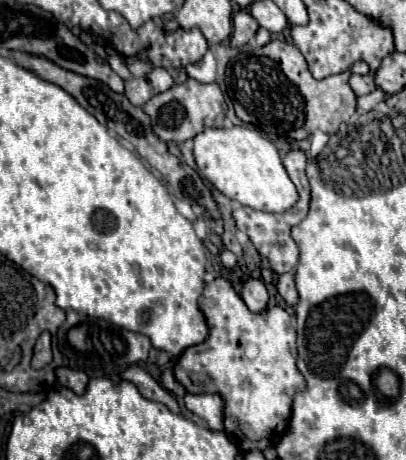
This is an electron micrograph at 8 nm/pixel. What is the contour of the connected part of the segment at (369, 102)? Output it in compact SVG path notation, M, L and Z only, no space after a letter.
M376 89L364 97L358 97L358 107L364 111L372 111L380 101L384 101L384 97L386 97L386 93L382 89Z

